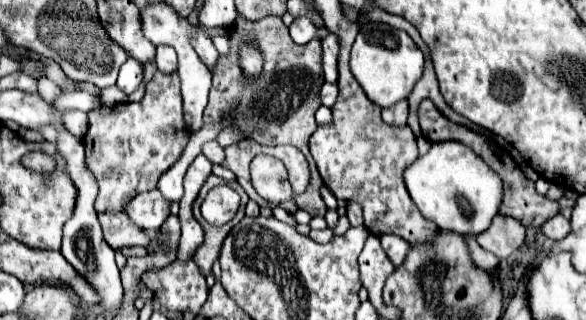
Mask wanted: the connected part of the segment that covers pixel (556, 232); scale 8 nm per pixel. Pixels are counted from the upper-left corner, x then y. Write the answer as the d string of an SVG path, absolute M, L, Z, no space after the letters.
M556 214L554 218L548 218L542 224L542 234L550 240L562 240L568 232L570 232L570 222L562 214Z

